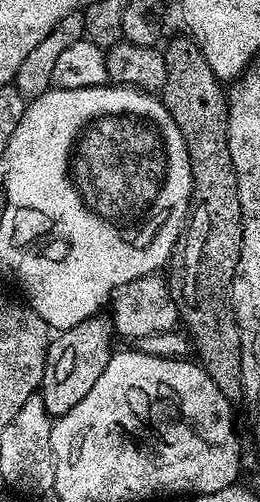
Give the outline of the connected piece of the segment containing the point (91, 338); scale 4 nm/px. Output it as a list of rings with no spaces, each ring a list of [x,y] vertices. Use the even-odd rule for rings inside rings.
[[[96,314],[85,318],[72,328],[64,328],[52,339],[47,347],[47,361],[43,371],[41,395],[45,410],[52,418],[64,416],[73,406],[77,406],[85,394],[97,383],[106,364],[109,363],[113,353],[111,336],[116,335],[115,325],[110,315]]]

